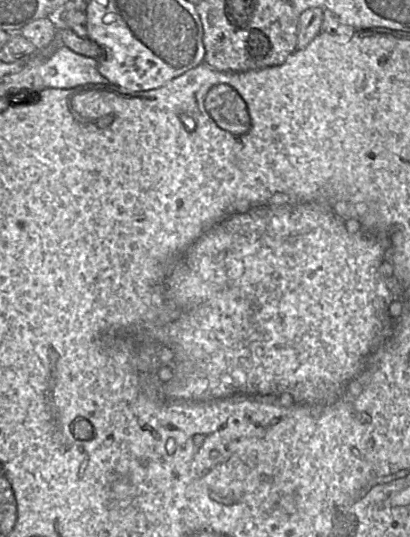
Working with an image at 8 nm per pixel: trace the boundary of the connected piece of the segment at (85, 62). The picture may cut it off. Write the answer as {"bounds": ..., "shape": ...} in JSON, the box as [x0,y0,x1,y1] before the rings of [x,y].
{"bounds":[39,46,110,89],"shape":[[[59,46],[40,66],[39,75],[47,88],[69,89],[87,84],[110,84],[99,73],[96,59],[77,54],[66,46]]]}

